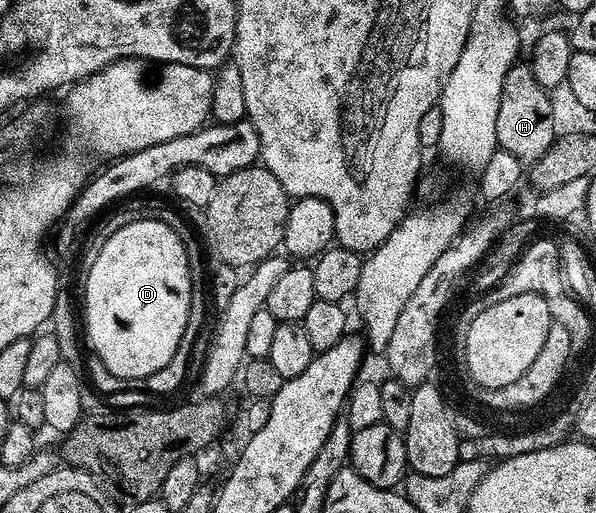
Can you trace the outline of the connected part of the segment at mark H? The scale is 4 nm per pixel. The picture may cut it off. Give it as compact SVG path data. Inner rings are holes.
M516 63L504 77L504 91L500 95L500 111L496 111L496 139L498 148L516 155L523 163L533 163L552 147L556 136L554 130L554 105L550 102L551 94L540 83L536 83L536 75L532 75L529 63Z

